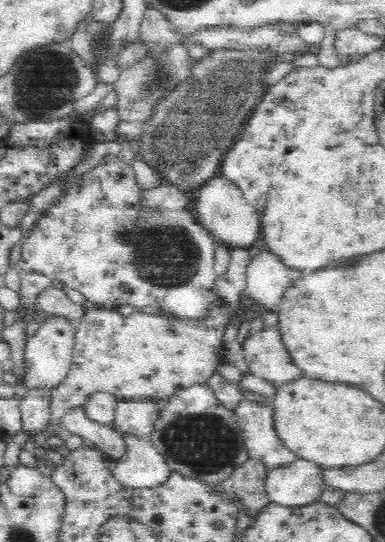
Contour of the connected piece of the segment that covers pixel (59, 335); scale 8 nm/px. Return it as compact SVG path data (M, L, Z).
M49 315L39 326L33 336L27 337L24 349L23 378L21 386L25 390L46 390L47 392L57 388L61 381L67 376L72 359L72 348L74 344L75 322L69 321L67 317Z

